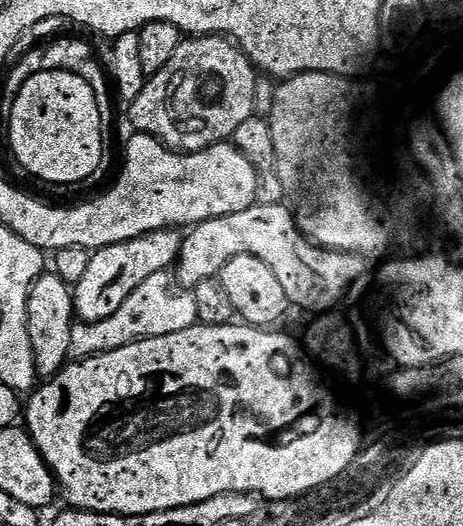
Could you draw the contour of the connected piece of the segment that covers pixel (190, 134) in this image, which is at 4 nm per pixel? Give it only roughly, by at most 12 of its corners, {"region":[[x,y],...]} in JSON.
{"region":[[226,35],[184,38],[129,104],[172,151],[232,138],[257,68]]}

